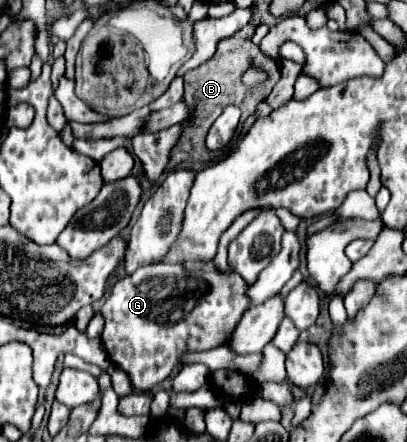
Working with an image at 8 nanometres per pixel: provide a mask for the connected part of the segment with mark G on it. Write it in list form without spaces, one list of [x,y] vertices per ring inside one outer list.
[[[161,262],[139,268],[135,274],[125,276],[113,284],[111,294],[101,306],[101,314],[105,320],[101,340],[109,360],[129,374],[135,392],[149,392],[159,382],[163,382],[171,374],[173,366],[179,364],[179,356],[183,352],[211,350],[227,344],[227,336],[235,332],[235,324],[239,324],[243,312],[251,306],[251,300],[247,300],[249,284],[237,272],[227,272],[215,268],[187,268],[183,264]]]

